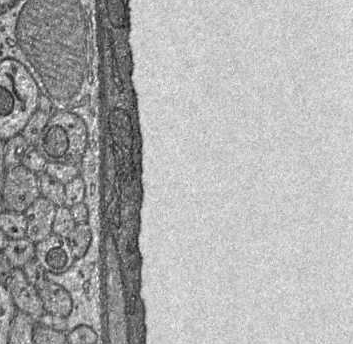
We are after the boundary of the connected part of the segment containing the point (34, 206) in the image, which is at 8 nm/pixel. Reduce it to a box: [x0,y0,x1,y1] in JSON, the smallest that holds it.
[25,196,57,243]

